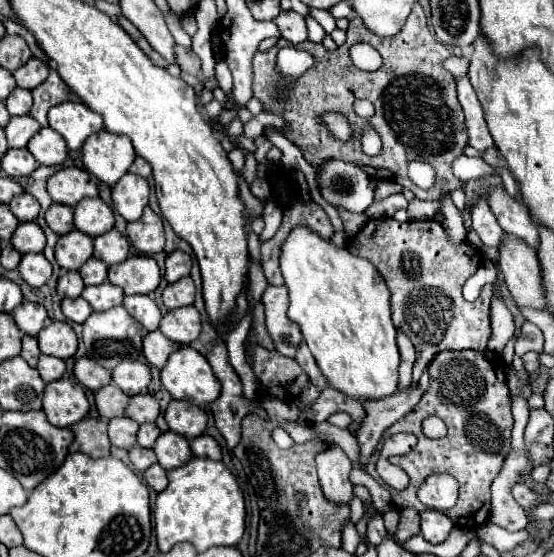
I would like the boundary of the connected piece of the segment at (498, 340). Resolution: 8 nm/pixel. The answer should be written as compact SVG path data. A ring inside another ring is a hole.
M495 300L491 302L491 338L487 348L491 352L501 352L505 348L505 344L513 338L515 334L515 323L511 312L507 310L503 300Z

